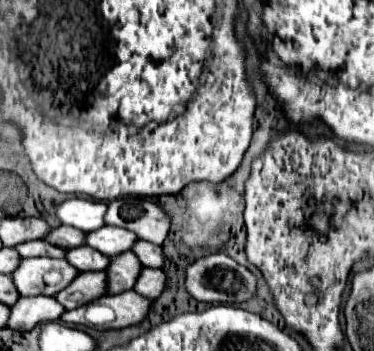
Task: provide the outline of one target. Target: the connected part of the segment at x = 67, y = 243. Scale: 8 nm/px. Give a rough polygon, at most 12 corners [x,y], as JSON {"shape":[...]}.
{"shape":[[67,227],[51,229],[43,239],[61,249],[83,245],[85,233]]}

